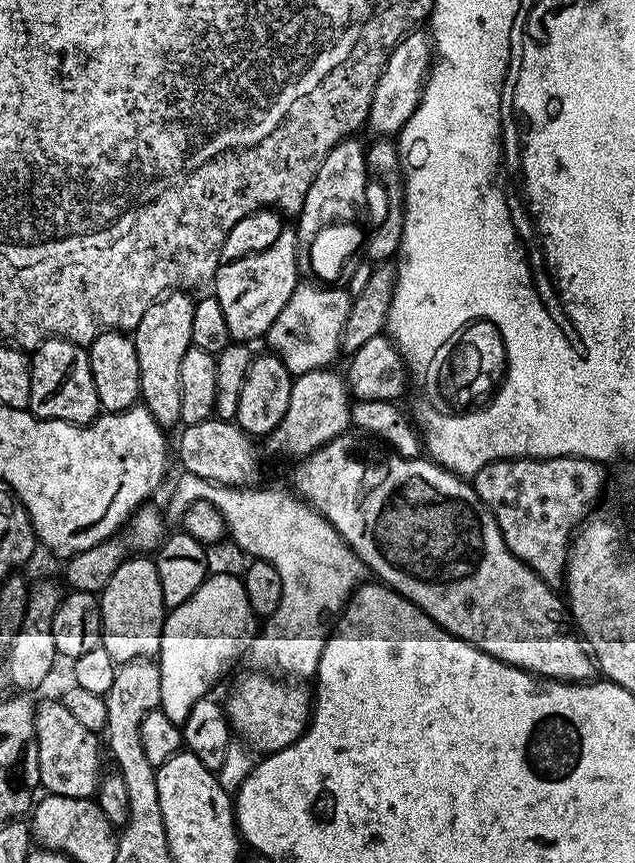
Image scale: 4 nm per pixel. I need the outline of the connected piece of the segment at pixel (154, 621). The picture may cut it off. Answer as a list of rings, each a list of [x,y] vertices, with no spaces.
[[[132,554],[121,560],[98,599],[102,646],[114,663],[119,666],[131,660],[143,660],[157,655],[166,609],[155,559],[144,554]]]

